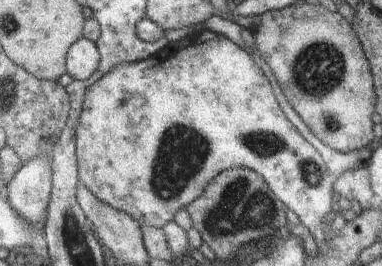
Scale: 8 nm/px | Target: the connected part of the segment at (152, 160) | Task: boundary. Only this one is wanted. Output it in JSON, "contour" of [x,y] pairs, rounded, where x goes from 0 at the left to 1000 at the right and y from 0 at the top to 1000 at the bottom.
{"contour":[[[547,113],[508,120],[476,154],[448,158],[445,169],[411,207],[390,214],[377,229],[351,237],[312,237],[301,259],[288,263],[272,297],[259,297],[233,338],[223,372],[220,417],[204,477],[204,602],[209,605],[209,684],[223,688],[236,718],[243,718],[259,748],[275,763],[312,786],[332,808],[343,808],[372,853],[432,857],[437,838],[453,835],[458,801],[469,786],[490,782],[500,763],[534,733],[537,703],[579,650],[594,635],[649,632],[678,650],[712,707],[720,737],[746,774],[764,789],[783,820],[791,846],[819,883],[840,857],[846,816],[864,797],[866,763],[874,756],[872,699],[877,665],[851,632],[846,598],[819,553],[804,538],[798,515],[772,485],[772,470],[751,447],[746,417],[736,410],[720,335],[688,259],[662,229],[662,214],[631,184],[620,162],[594,147],[589,132],[558,124]]]}

